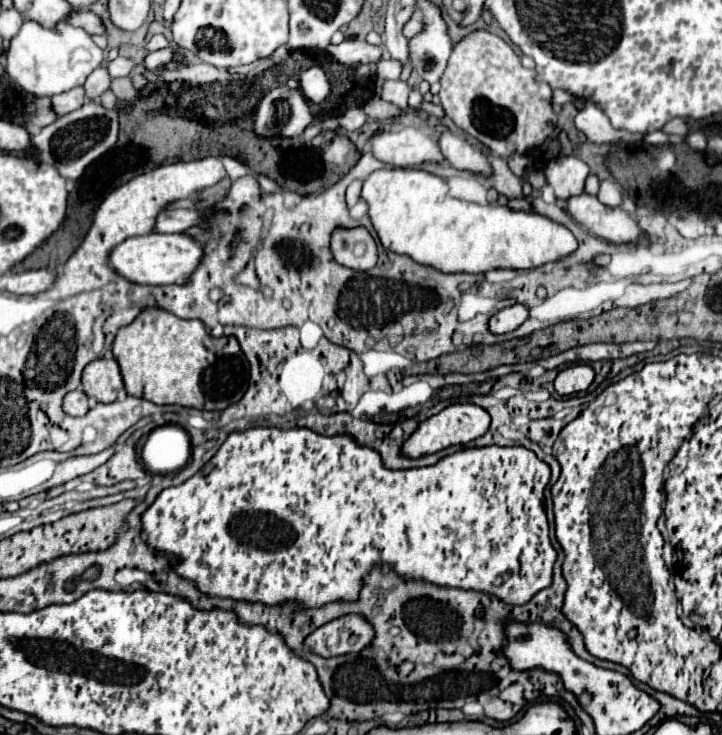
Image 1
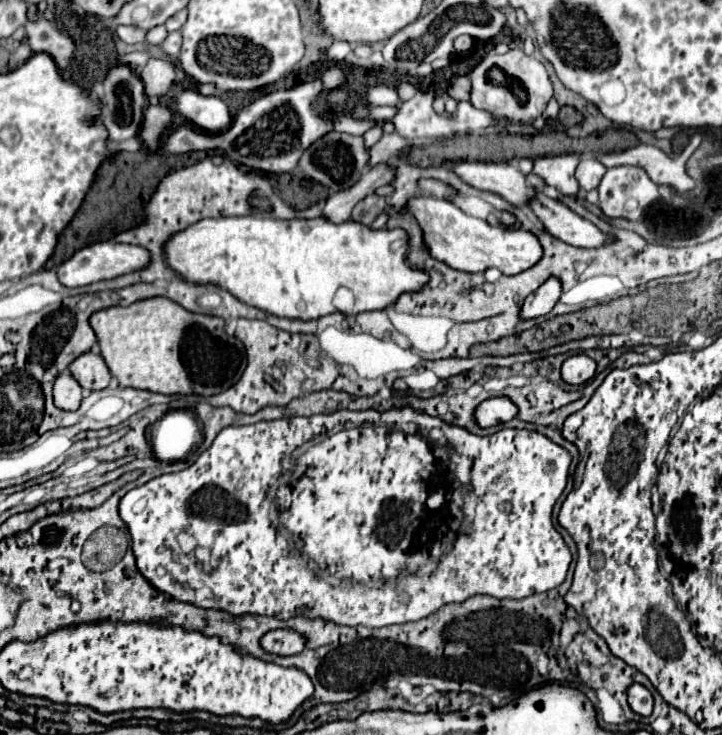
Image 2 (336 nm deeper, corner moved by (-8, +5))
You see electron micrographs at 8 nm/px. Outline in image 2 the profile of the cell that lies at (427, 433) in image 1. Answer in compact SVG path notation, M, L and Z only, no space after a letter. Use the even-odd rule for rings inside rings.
M497 396L497 398L485 400L477 406L475 418L477 418L481 428L489 428L489 426L509 422L511 418L517 416L517 412L519 412L517 406L507 396Z

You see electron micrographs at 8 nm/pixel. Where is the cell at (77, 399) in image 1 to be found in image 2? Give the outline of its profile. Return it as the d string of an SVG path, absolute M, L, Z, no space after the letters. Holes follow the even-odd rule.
M69 372L57 376L53 384L53 400L55 406L61 410L77 410L81 406L81 386Z

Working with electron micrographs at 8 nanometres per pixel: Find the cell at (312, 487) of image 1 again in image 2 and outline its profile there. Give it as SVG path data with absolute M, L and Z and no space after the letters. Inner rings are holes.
M403 406L403 408L395 408L395 410L387 410L387 412L377 412L377 410L361 410L361 412L351 412L351 410L339 410L335 414L317 414L317 416L295 416L295 418L281 418L281 420L263 420L257 424L249 424L249 426L227 426L223 428L217 438L213 440L213 444L185 470L181 472L173 472L173 474L163 474L159 478L149 480L143 486L137 486L133 490L129 490L121 500L119 500L119 516L121 520L127 524L127 530L131 534L131 550L137 562L137 570L143 574L143 578L159 592L169 594L173 600L179 602L187 602L199 608L215 608L215 610L225 610L229 614L241 616L241 614L263 614L263 616L273 616L279 620L289 620L293 616L305 616L305 618L323 618L327 622L339 624L339 626L371 626L371 628L381 628L381 626L389 626L389 624L403 624L403 622L411 622L411 620L421 620L427 618L431 614L435 614L441 606L451 604L451 602L465 602L471 596L477 594L489 594L495 598L527 598L535 592L547 592L551 588L557 588L563 580L565 574L569 570L571 564L571 552L567 548L567 544L563 542L561 534L555 530L553 520L551 520L551 512L553 506L557 502L557 498L561 496L561 492L565 490L567 484L567 476L569 476L569 464L571 464L571 454L561 448L559 444L555 444L553 440L549 440L547 436L535 432L535 430L517 430L517 428L503 428L491 436L475 436L469 430L463 430L461 426L451 425L439 418L433 418L429 414L419 414L419 410L411 410L411 406ZM433 428L441 428L446 438L448 448L458 455L467 455L473 458L471 467L472 487L471 491L477 494L478 504L476 507L476 515L471 523L468 523L472 530L471 534L463 534L463 522L465 522L465 514L463 514L463 484L459 482L459 490L457 490L457 480L455 476L451 478L451 498L447 498L445 502L435 502L435 510L431 510L427 506L427 498L437 492L437 482L441 478L437 478L441 474L441 462L435 458L433 446L429 444L427 436ZM327 432L325 440L319 444L313 444L307 448L305 454L295 456L293 458L293 470L287 476L287 490L279 500L279 514L281 514L281 528L289 530L293 536L299 538L299 544L303 544L303 548L299 550L299 556L289 558L289 544L287 538L281 534L271 534L273 526L267 518L269 514L269 504L265 500L265 492L271 484L271 476L283 474L281 472L281 460L285 456L289 456L297 446L301 446L303 442L317 438L319 434ZM179 532L187 532L193 534L199 546L207 546L211 550L211 560L213 560L213 570L211 574L205 574L201 568L201 562L197 562L195 558L183 556L179 550L179 544L175 542L175 536ZM401 552L405 552L407 556L407 564L415 562L415 556L421 558L419 566L427 566L429 570L435 570L435 562L439 562L437 570L429 576L413 576L407 574L403 580L395 582L397 574L399 574L399 562L401 562ZM335 578L339 580L339 586L331 586L327 580ZM201 588L209 588L211 594L209 596L195 596L195 592L199 592Z

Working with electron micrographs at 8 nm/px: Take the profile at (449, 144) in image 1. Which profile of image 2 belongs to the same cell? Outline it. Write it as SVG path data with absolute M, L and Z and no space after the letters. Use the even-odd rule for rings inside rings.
M537 192L537 198L531 202L531 208L551 236L571 246L601 248L615 240L611 234L601 232L593 222L581 218L559 200L547 198L543 192Z

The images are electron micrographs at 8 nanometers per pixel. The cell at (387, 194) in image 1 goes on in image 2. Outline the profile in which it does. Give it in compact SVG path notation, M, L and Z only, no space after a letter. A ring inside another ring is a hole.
M417 196L411 198L405 206L405 212L411 212L425 234L425 244L433 258L445 262L453 270L463 272L485 272L487 268L495 266L503 274L513 276L541 260L543 248L539 240L527 230L511 230L503 226L489 226L485 220L473 218L457 208L449 200L437 200L431 196Z

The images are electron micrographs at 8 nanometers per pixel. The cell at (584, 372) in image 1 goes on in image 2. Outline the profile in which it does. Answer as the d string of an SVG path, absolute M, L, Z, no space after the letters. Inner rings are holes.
M573 354L563 362L563 380L567 384L583 384L595 376L595 362L587 354Z

